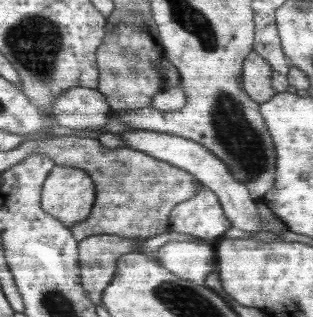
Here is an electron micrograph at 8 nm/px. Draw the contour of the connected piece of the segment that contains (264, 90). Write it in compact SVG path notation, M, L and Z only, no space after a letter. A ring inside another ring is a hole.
M254 50L247 55L243 62L243 87L256 103L264 103L276 97L275 83L273 81L273 68Z

